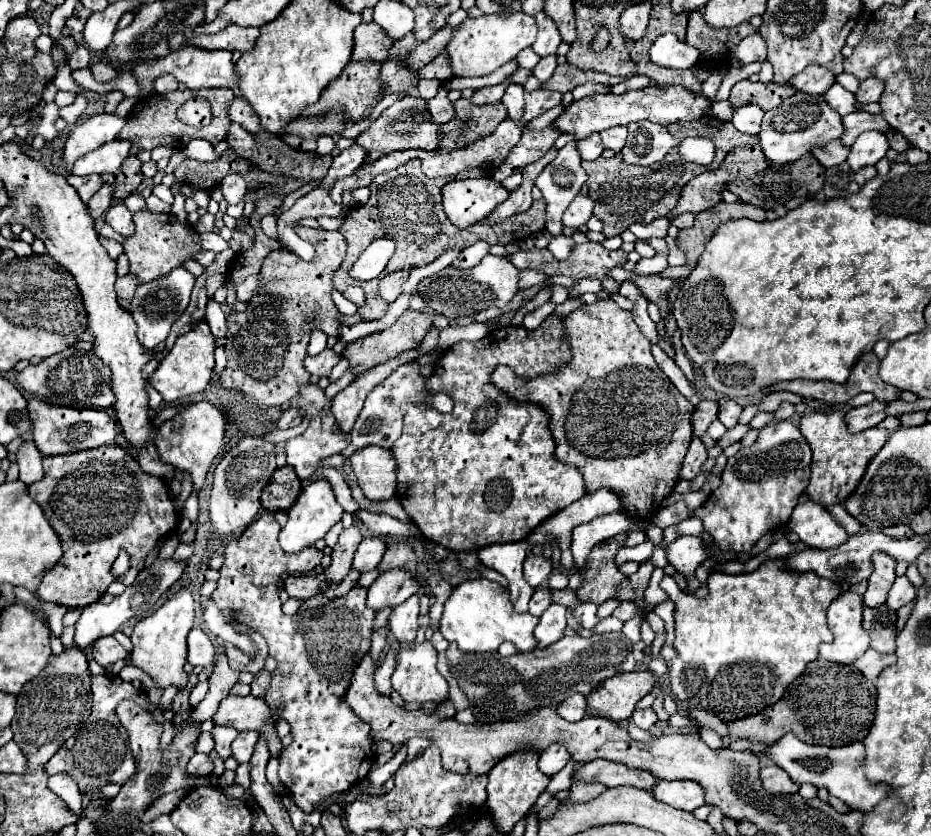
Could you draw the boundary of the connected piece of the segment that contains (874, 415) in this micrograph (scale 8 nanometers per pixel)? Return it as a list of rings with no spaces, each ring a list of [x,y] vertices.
[[[874,400],[870,404],[850,408],[846,412],[846,416],[844,416],[844,422],[846,422],[848,432],[856,434],[856,432],[862,432],[862,430],[878,426],[884,418],[886,418],[886,406],[882,402],[878,402],[878,400]]]

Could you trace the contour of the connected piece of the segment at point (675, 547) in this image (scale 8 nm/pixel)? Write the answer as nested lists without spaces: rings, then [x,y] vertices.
[[[680,536],[674,542],[670,542],[666,548],[668,562],[688,580],[688,588],[696,590],[700,584],[694,576],[694,570],[708,558],[706,546],[702,544],[702,538],[698,536]]]

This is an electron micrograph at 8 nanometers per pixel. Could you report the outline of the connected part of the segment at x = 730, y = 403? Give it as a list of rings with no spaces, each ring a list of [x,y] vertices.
[[[718,400],[718,420],[726,428],[734,428],[738,424],[740,412],[742,412],[742,408],[734,400]]]

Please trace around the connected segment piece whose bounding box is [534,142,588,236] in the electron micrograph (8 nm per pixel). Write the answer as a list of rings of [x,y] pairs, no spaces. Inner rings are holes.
[[[570,142],[558,150],[556,160],[550,162],[534,182],[544,194],[546,230],[552,236],[562,234],[562,214],[569,206],[570,198],[580,192],[588,178],[580,162],[582,158],[578,154],[576,142]]]

